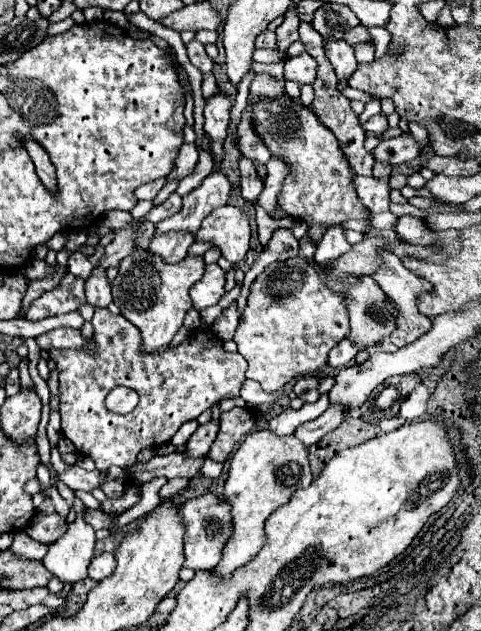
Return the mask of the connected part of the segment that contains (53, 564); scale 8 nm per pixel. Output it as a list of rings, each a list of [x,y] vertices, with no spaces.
[[[74,496],[74,510],[76,520],[68,524],[66,534],[58,538],[42,558],[46,570],[50,570],[62,582],[84,580],[86,568],[94,556],[94,528],[86,526],[86,520],[82,518],[82,510],[86,510],[86,506],[78,496]]]

